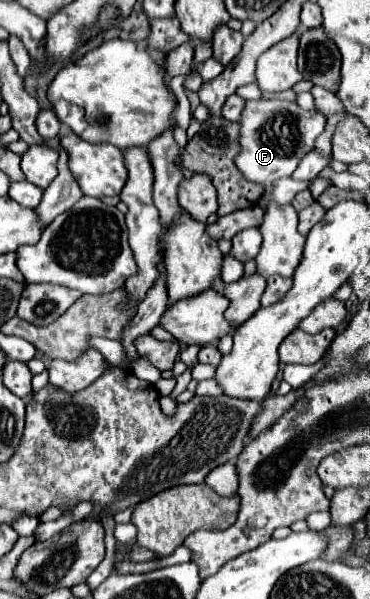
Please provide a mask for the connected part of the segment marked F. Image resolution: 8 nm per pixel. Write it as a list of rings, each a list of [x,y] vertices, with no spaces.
[[[260,99],[246,101],[246,111],[242,113],[242,151],[236,157],[238,169],[246,179],[262,183],[266,193],[274,179],[292,175],[296,163],[312,149],[316,137],[326,127],[326,117],[318,111],[304,111],[298,103],[280,101],[280,99]]]

